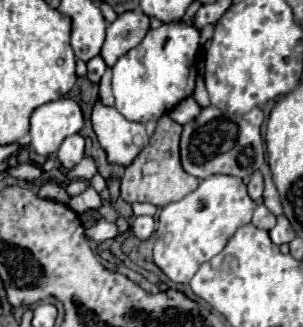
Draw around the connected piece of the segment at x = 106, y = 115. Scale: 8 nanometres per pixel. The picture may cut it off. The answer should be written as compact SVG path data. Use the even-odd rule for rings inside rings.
M100 99L94 101L92 125L110 163L128 165L148 145L150 137L142 123L124 119L114 107L104 107Z

